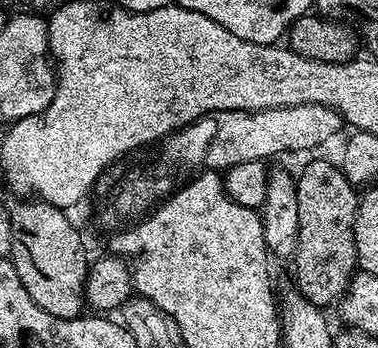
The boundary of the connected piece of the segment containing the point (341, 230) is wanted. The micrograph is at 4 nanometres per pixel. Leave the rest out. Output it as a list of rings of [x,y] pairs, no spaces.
[[[310,161],[302,169],[302,174],[297,174],[296,184],[296,207],[300,207],[300,221],[298,223],[298,242],[296,243],[296,251],[292,258],[294,269],[298,272],[297,292],[303,293],[310,302],[319,307],[327,307],[326,305],[337,306],[342,298],[346,296],[346,290],[350,287],[350,281],[354,278],[354,274],[358,269],[358,256],[356,255],[356,239],[354,238],[354,224],[356,223],[356,211],[358,210],[359,190],[350,184],[350,180],[344,176],[341,168],[337,164],[334,165],[330,161]]]

